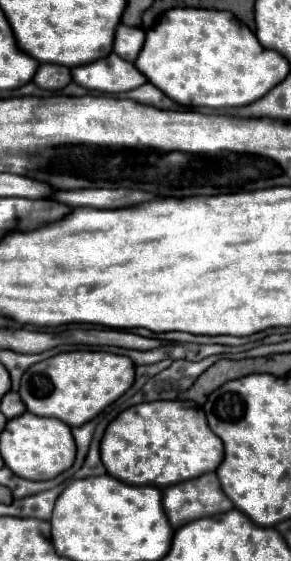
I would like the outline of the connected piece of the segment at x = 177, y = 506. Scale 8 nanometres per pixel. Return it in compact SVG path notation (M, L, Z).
M205 473L197 479L189 479L163 489L163 509L173 529L201 519L213 517L233 509L229 497L225 497L215 473Z

